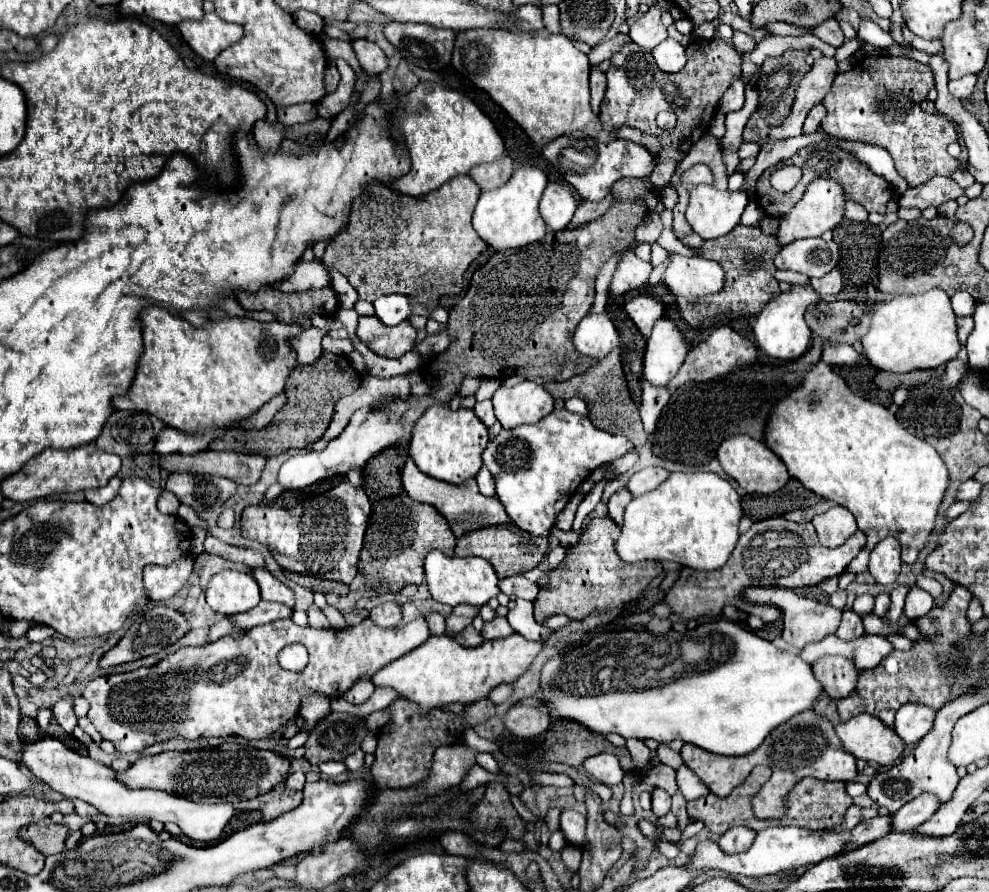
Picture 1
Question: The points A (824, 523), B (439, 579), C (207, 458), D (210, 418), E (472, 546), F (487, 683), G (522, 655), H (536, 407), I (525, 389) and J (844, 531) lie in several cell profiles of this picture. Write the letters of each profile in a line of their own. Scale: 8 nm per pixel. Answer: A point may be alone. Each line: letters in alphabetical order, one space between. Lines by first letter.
A J
B
C
D
E
F G
H I

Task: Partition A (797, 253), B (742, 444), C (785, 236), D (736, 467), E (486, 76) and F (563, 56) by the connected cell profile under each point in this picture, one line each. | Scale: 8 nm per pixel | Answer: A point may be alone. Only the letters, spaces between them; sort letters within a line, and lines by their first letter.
A
B D
C
E F

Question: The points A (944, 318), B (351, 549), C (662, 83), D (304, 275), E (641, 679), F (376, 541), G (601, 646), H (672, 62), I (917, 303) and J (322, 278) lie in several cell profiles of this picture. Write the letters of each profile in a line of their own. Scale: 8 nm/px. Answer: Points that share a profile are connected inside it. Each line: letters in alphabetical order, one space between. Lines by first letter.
A I
B
C
D J
E G
F
H

